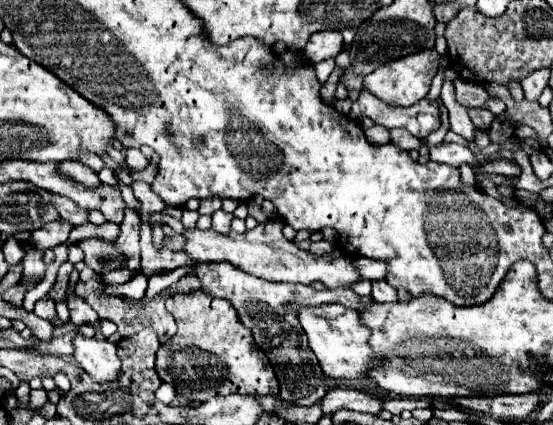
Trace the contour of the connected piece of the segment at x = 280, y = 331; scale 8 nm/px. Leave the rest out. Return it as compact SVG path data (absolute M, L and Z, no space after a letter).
M198 262L196 266L180 266L166 274L152 276L148 280L146 294L140 300L124 296L122 302L128 306L134 306L134 308L142 308L156 294L170 288L172 284L176 284L176 280L180 280L188 274L194 274L200 280L200 284L202 284L200 288L204 294L210 294L214 298L226 298L232 302L242 324L252 330L256 344L264 350L268 360L272 360L274 372L280 382L280 398L294 402L298 406L312 406L312 404L320 402L326 394L326 384L324 384L324 374L320 370L320 364L316 362L316 356L312 354L312 348L308 346L308 338L306 338L302 326L298 324L296 312L302 306L318 306L318 304L328 304L328 302L336 302L336 304L344 304L348 308L360 310L364 306L370 306L370 302L372 302L370 296L360 296L354 290L328 290L328 288L314 290L312 286L304 286L304 284L268 282L264 278L256 278L256 276L232 266L230 262Z

